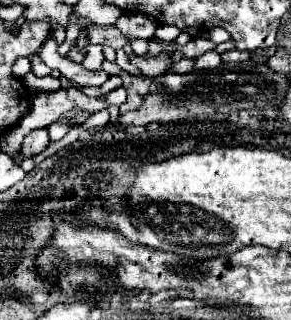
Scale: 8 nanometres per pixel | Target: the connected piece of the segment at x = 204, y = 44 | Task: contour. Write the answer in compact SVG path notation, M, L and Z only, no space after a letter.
M193 37L187 45L181 47L181 53L183 53L183 57L193 59L193 57L203 55L205 51L211 51L211 49L215 49L215 43L211 43L209 39L203 39L203 37Z

